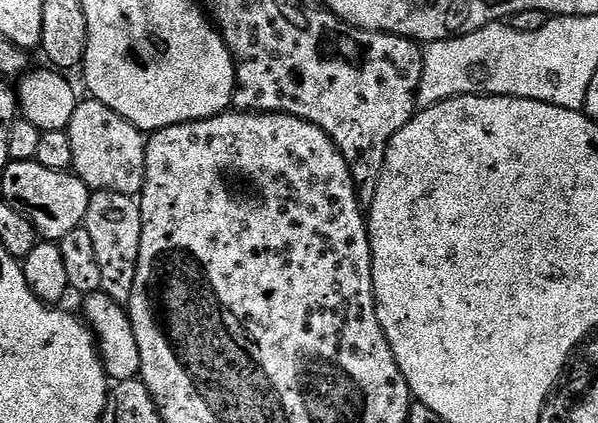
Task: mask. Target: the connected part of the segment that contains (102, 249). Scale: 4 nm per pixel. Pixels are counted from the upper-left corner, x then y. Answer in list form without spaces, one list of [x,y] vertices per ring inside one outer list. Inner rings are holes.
[[[92,192],[85,227],[97,250],[97,262],[101,262],[101,292],[108,295],[113,302],[126,306],[133,294],[133,282],[137,282],[137,258],[141,254],[141,210],[136,197],[112,192]]]

